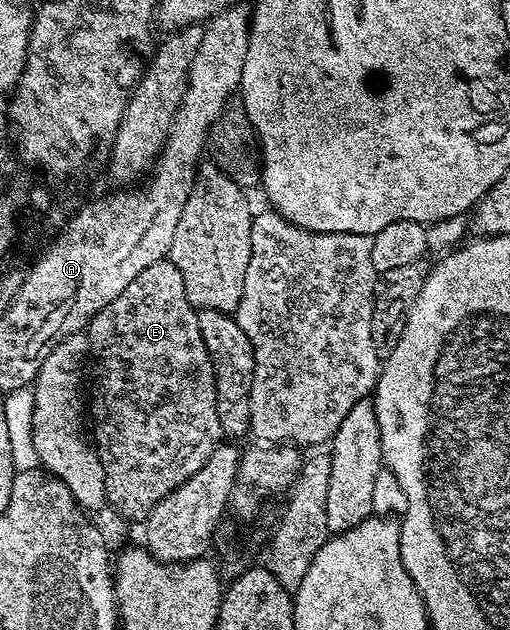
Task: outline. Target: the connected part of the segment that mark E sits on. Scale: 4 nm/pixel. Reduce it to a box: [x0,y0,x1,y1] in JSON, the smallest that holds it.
[86,260,222,520]

